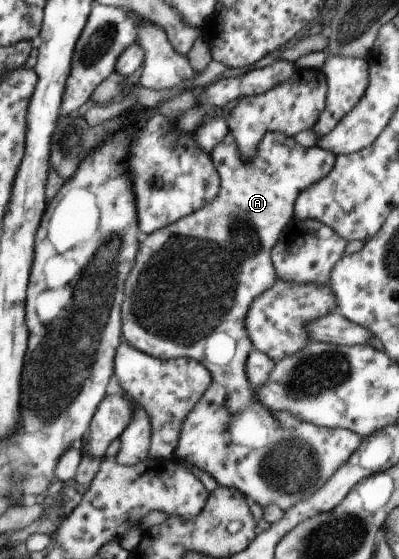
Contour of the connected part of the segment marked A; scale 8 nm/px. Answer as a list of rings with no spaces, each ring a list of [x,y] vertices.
[[[268,131],[265,132],[256,145],[255,154],[251,156],[249,163],[241,161],[241,154],[237,149],[237,144],[234,138],[228,132],[224,138],[209,152],[209,158],[213,162],[214,168],[218,174],[218,190],[216,196],[205,203],[205,205],[198,210],[192,212],[184,218],[174,221],[172,224],[163,226],[146,235],[144,240],[140,240],[138,248],[136,249],[135,261],[132,265],[131,271],[128,273],[127,279],[123,286],[123,301],[121,304],[121,338],[125,343],[148,356],[156,357],[160,360],[166,360],[176,357],[186,357],[200,362],[204,368],[209,372],[210,384],[206,388],[206,392],[202,394],[200,400],[192,407],[192,412],[189,412],[179,432],[179,439],[177,440],[173,455],[189,462],[192,466],[207,472],[209,476],[220,487],[228,487],[236,489],[245,496],[247,502],[256,502],[260,508],[274,505],[280,508],[282,512],[286,509],[292,508],[298,502],[309,499],[317,489],[329,479],[329,476],[338,470],[348,457],[359,448],[362,437],[348,429],[326,428],[310,424],[306,421],[298,421],[298,424],[290,430],[282,428],[277,418],[274,418],[271,412],[260,403],[255,397],[254,387],[248,382],[245,362],[253,348],[252,343],[248,340],[246,331],[244,330],[244,315],[248,310],[250,303],[254,300],[264,289],[272,286],[272,283],[277,279],[276,271],[271,263],[270,251],[277,243],[280,233],[283,231],[286,223],[293,219],[293,202],[299,195],[300,191],[318,182],[321,178],[326,176],[326,173],[332,168],[335,161],[335,155],[318,145],[313,147],[303,147],[294,142],[292,137],[287,137],[285,134],[279,132]]]

